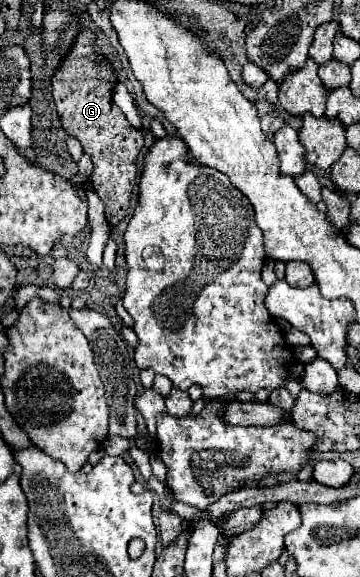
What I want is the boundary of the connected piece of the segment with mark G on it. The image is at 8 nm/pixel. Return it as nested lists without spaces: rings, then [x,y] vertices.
[[[83,30],[69,56],[63,60],[59,70],[55,72],[53,100],[57,104],[57,112],[61,116],[63,130],[77,138],[83,150],[93,160],[93,188],[101,202],[105,204],[105,216],[109,226],[117,226],[133,200],[133,190],[137,184],[137,156],[143,148],[143,134],[133,128],[125,114],[113,104],[113,86],[117,84],[117,76],[111,70],[111,62],[93,50],[95,34],[91,30]]]

